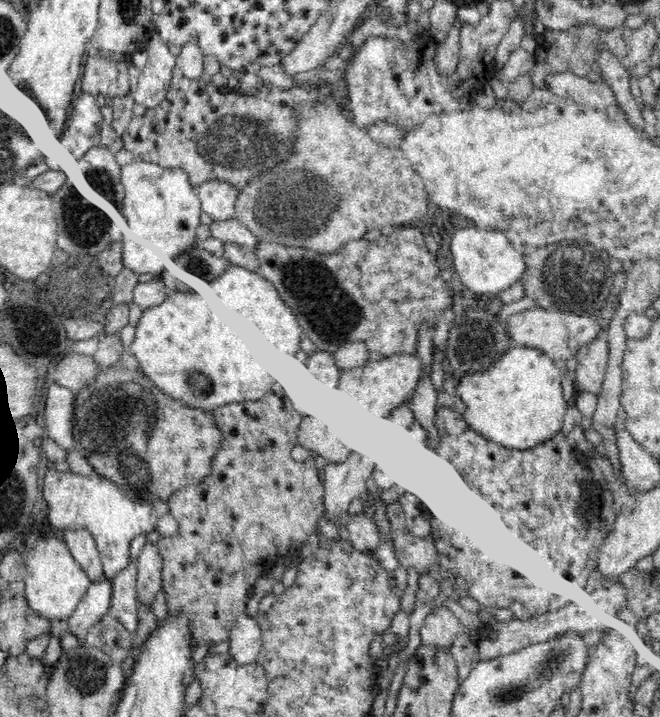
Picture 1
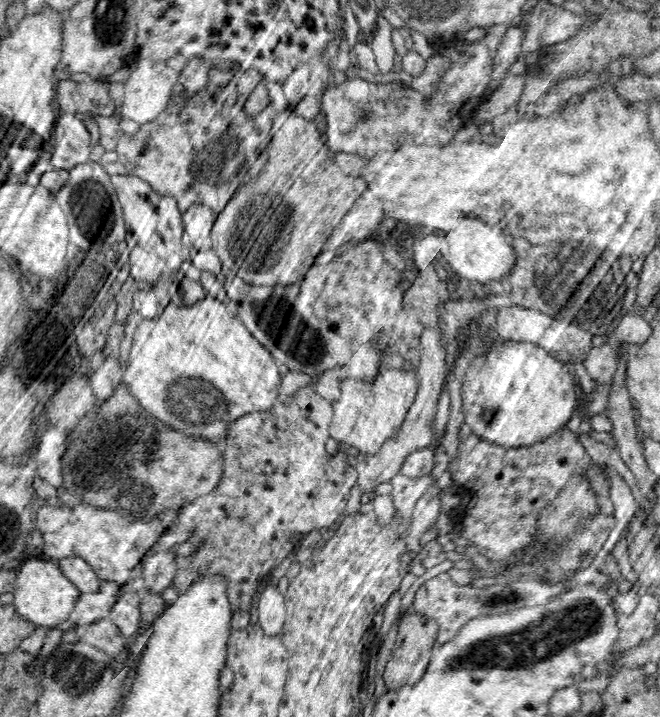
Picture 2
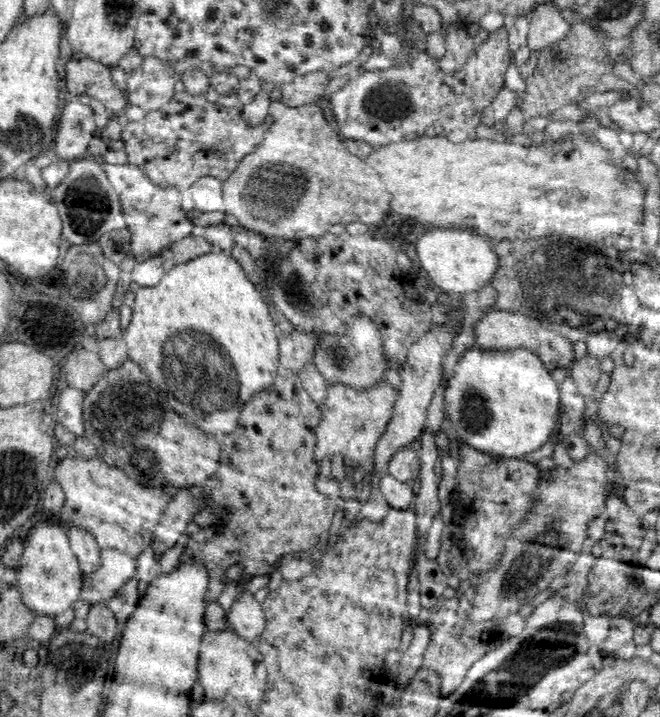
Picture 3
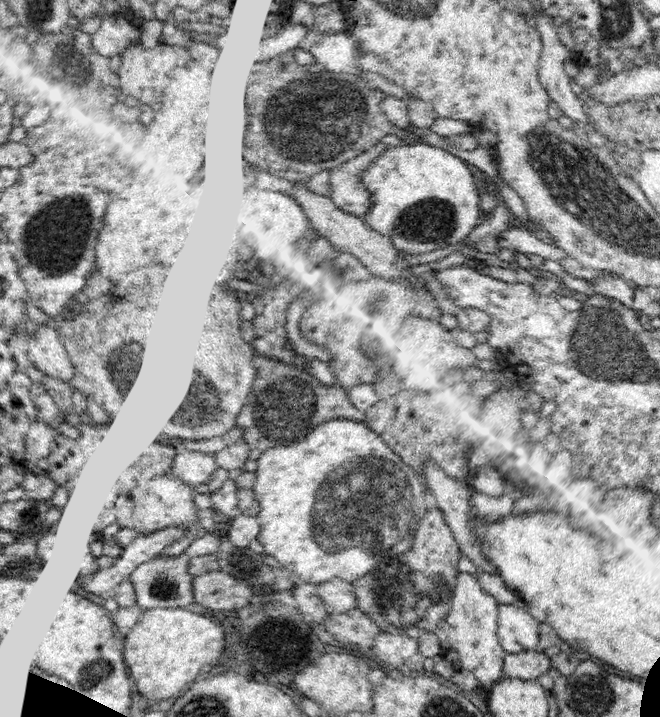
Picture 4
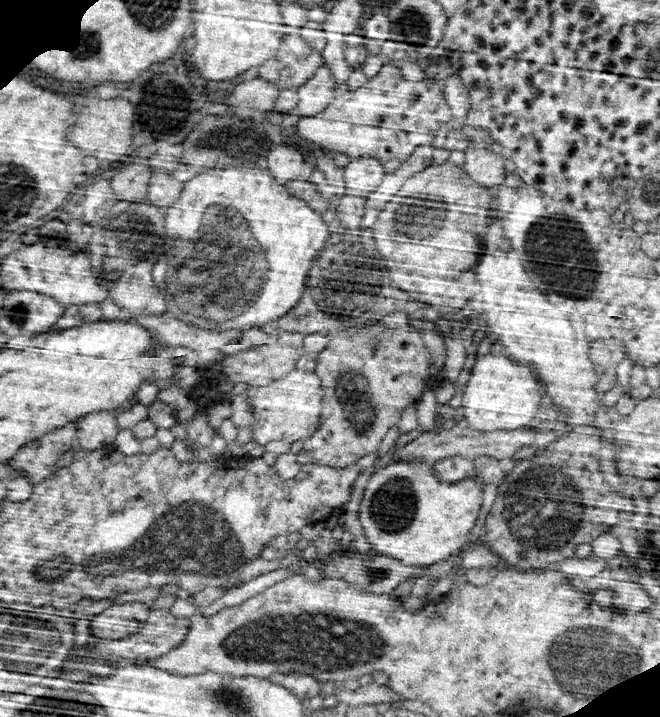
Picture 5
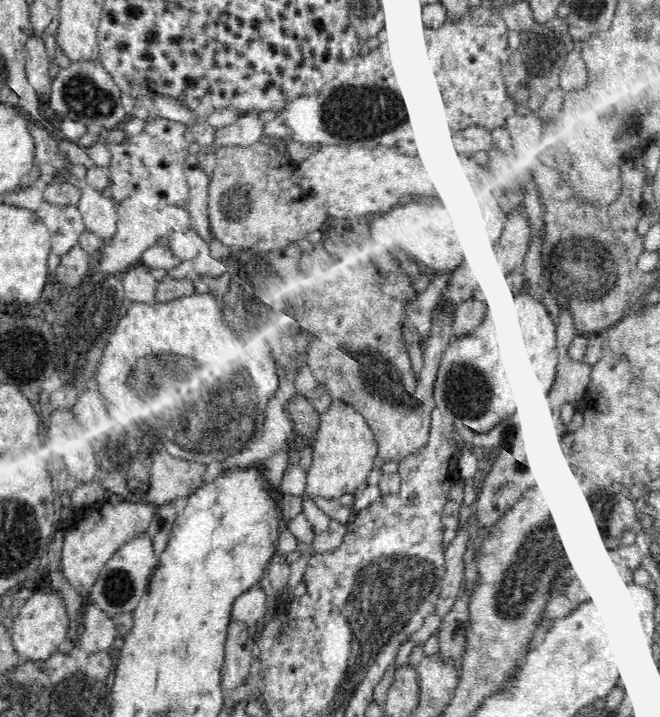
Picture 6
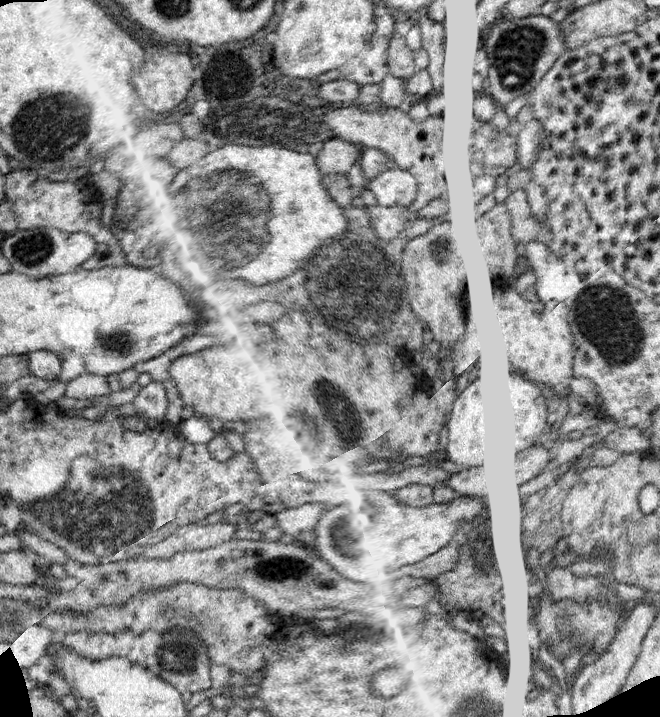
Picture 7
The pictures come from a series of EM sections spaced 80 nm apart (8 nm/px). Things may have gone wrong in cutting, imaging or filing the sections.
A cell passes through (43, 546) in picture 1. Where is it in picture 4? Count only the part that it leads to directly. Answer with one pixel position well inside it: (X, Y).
(523, 707)

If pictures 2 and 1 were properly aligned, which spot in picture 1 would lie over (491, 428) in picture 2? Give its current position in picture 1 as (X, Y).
(482, 419)

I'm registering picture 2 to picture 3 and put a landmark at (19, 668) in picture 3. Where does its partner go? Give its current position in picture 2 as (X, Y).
(15, 678)

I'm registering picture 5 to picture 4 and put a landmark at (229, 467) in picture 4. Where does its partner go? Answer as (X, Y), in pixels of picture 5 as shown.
(343, 202)

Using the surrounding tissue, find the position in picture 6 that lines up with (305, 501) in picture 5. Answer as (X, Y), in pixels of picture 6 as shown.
(427, 484)

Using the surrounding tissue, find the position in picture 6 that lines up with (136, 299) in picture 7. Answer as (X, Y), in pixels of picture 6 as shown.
(224, 499)

